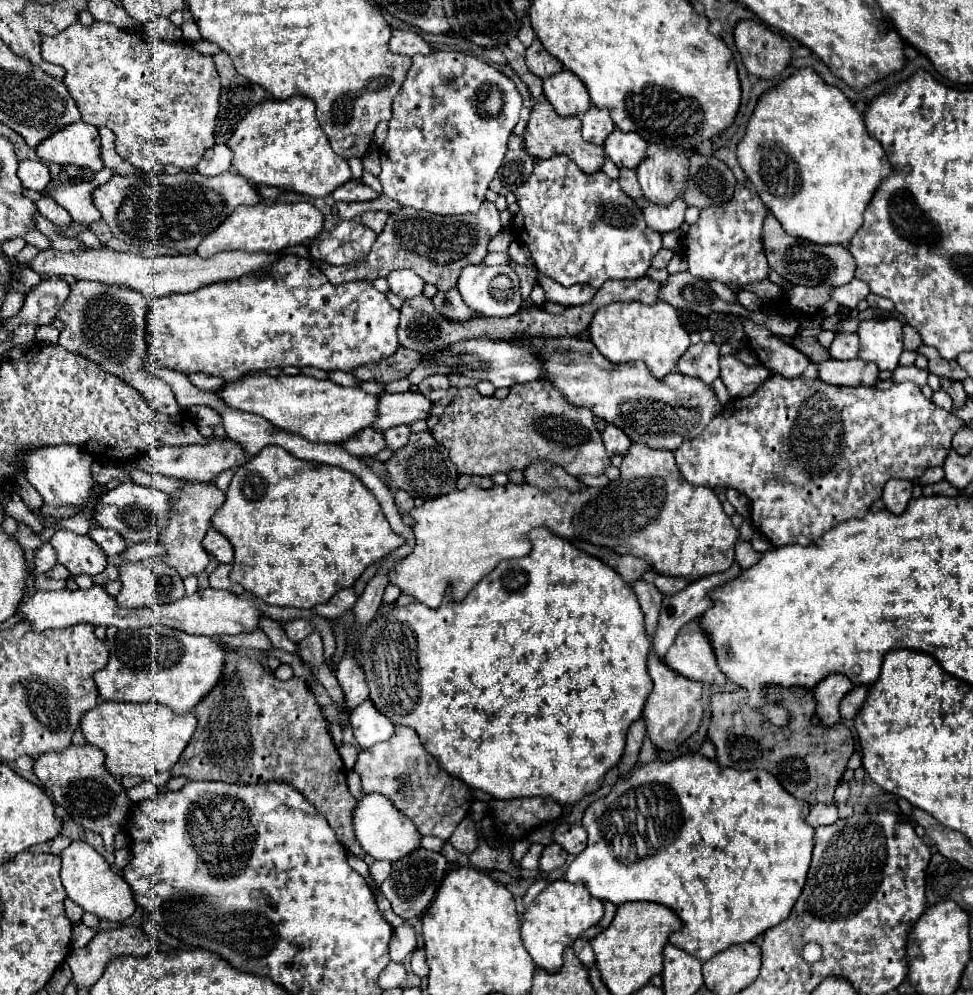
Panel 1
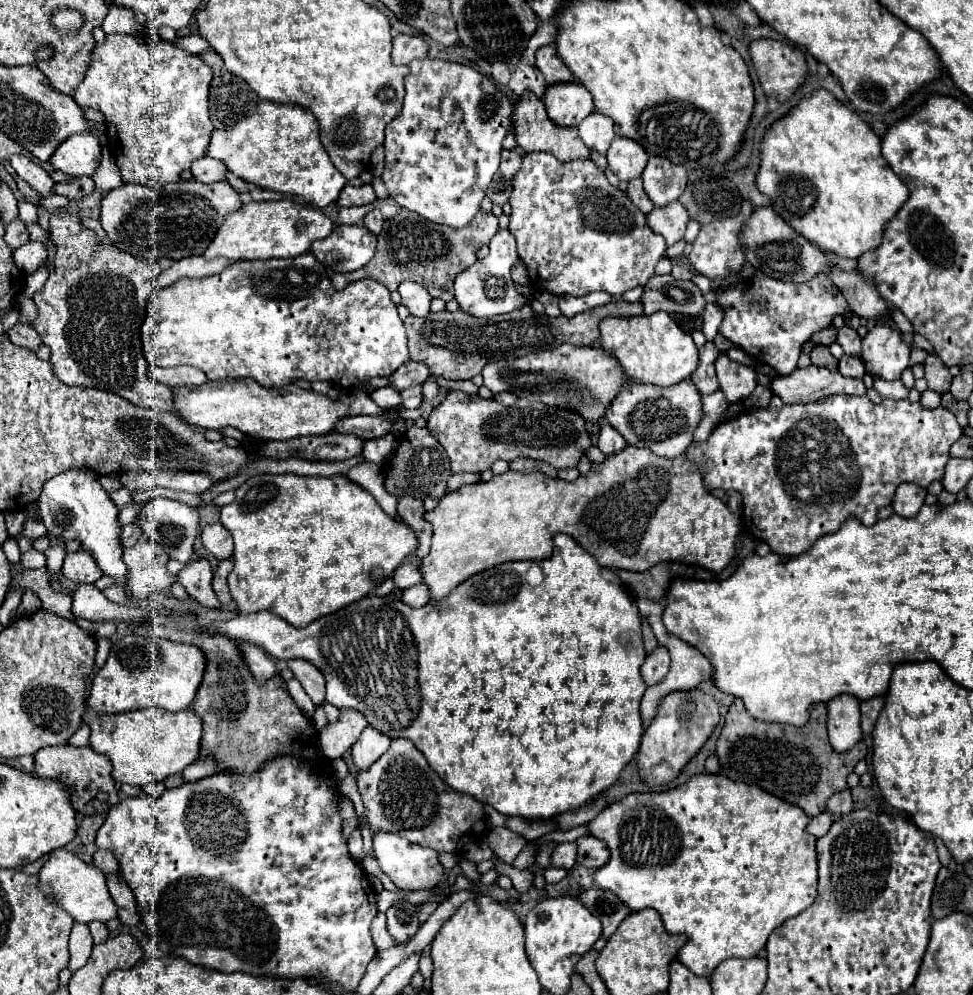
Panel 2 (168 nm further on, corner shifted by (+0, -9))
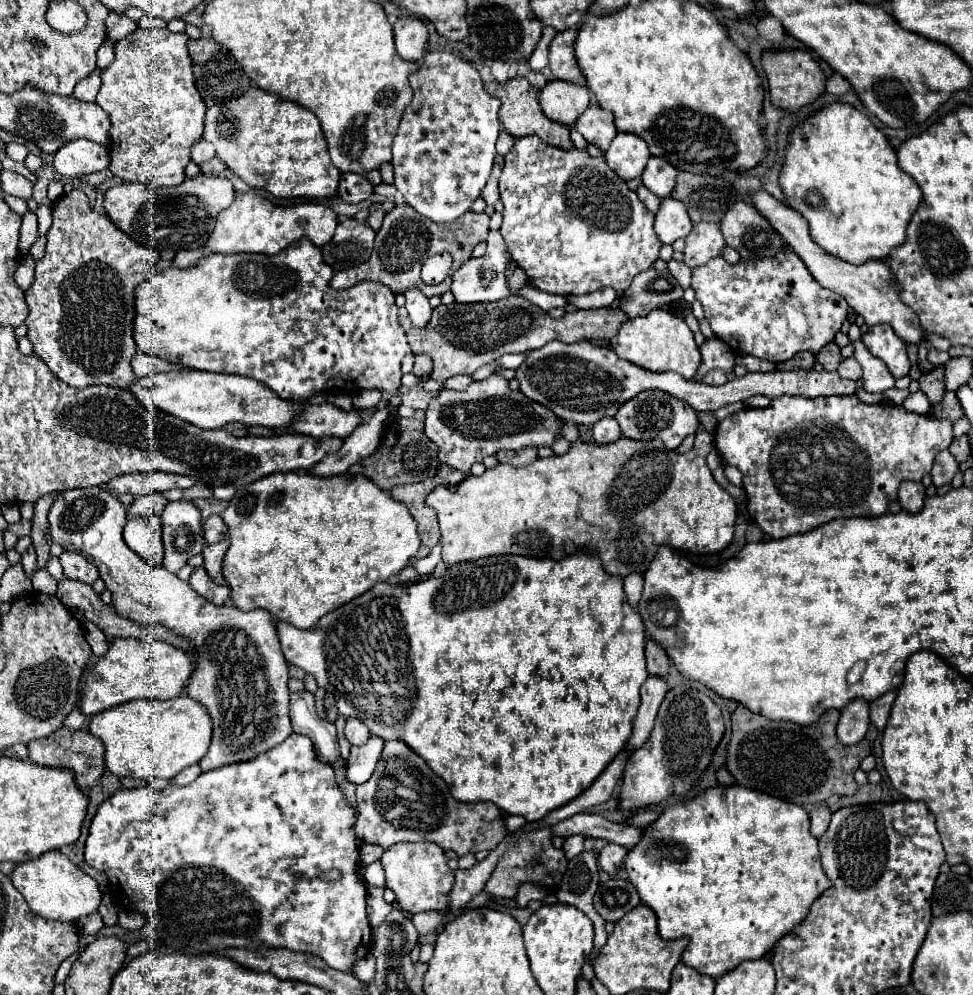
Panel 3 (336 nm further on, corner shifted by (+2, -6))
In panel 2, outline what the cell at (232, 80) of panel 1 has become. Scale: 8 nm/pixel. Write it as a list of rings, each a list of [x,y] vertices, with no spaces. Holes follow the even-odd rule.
[[[205,50],[201,58],[211,66],[213,70],[213,82],[211,82],[211,120],[215,128],[229,128],[235,126],[249,110],[253,110],[259,102],[257,94],[247,86],[245,80],[233,76],[225,64],[223,58],[213,52]]]

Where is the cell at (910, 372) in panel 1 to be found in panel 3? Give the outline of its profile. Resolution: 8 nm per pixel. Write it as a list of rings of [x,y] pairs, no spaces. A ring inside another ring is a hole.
[[[855,341],[855,359],[861,363],[863,367],[863,389],[869,393],[883,393],[885,389],[891,389],[895,385],[893,375],[887,371],[887,367],[883,365],[883,361],[875,359],[867,347],[863,345],[863,341]]]

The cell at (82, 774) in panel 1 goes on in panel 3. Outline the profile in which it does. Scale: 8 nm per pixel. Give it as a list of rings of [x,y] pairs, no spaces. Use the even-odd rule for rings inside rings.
[[[59,727],[59,731],[53,731],[49,737],[43,739],[35,739],[27,745],[29,749],[29,761],[37,763],[37,765],[47,765],[47,767],[69,767],[75,773],[77,785],[83,791],[89,791],[97,779],[101,777],[103,769],[105,769],[105,747],[103,741],[95,735],[91,735],[89,729],[67,729],[67,727]]]

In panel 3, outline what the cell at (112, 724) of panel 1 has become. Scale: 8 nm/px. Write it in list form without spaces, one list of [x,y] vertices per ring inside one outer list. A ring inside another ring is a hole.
[[[189,695],[167,701],[133,699],[91,717],[91,733],[105,743],[105,765],[117,777],[173,779],[179,771],[201,761],[211,743],[211,717]]]

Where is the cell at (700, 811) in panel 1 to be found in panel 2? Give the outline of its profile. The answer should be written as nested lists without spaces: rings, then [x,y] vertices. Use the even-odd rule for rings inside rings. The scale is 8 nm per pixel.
[[[695,774],[685,784],[663,790],[663,792],[633,792],[633,794],[627,794],[621,800],[607,806],[603,812],[599,812],[593,822],[589,822],[585,826],[577,826],[571,830],[553,831],[528,842],[528,844],[542,846],[550,842],[575,842],[580,836],[595,836],[595,838],[603,840],[607,844],[611,856],[609,856],[609,862],[605,862],[605,866],[599,866],[591,876],[593,882],[597,884],[597,888],[611,890],[631,910],[641,910],[641,908],[657,910],[661,914],[661,918],[663,918],[665,928],[671,934],[687,934],[689,942],[679,950],[677,960],[681,964],[685,964],[693,974],[709,978],[713,974],[713,970],[717,968],[717,964],[727,960],[727,958],[753,958],[753,956],[757,956],[757,952],[765,946],[769,934],[777,926],[781,926],[785,920],[801,914],[805,908],[809,908],[813,904],[815,894],[817,894],[817,852],[815,852],[815,840],[817,838],[807,834],[807,830],[805,830],[807,822],[809,822],[809,818],[805,816],[805,812],[801,808],[797,808],[793,804],[787,804],[785,800],[779,800],[777,796],[773,796],[773,794],[761,790],[761,788],[755,788],[755,786],[743,784],[743,782],[733,782],[733,780],[725,778],[723,774]]]

